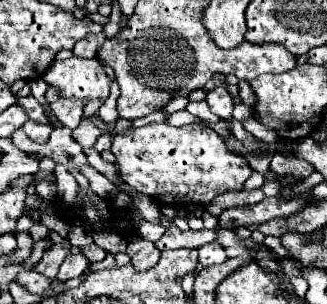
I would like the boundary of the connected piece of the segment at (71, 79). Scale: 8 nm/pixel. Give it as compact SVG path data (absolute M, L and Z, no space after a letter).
M72 56L68 60L54 62L44 74L44 82L58 88L60 98L82 100L88 104L90 100L107 99L111 79L96 58L82 60Z

